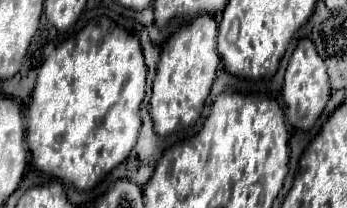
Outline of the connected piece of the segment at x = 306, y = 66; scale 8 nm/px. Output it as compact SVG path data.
M301 39L289 59L289 67L285 73L283 101L285 101L287 121L295 129L309 131L315 125L315 121L321 117L329 97L331 97L331 89L329 89L329 81L327 81L327 67L325 67L323 59L317 55L315 45L309 39Z

